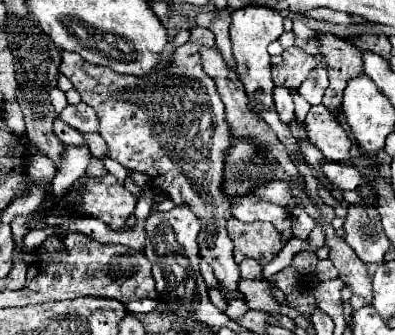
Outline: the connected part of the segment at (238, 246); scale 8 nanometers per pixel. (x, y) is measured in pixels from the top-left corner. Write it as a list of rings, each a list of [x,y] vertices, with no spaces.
[[[230,218],[228,234],[234,242],[234,260],[238,264],[246,258],[254,258],[266,266],[282,250],[282,238],[276,228],[270,226],[270,222],[244,224],[236,218]]]

